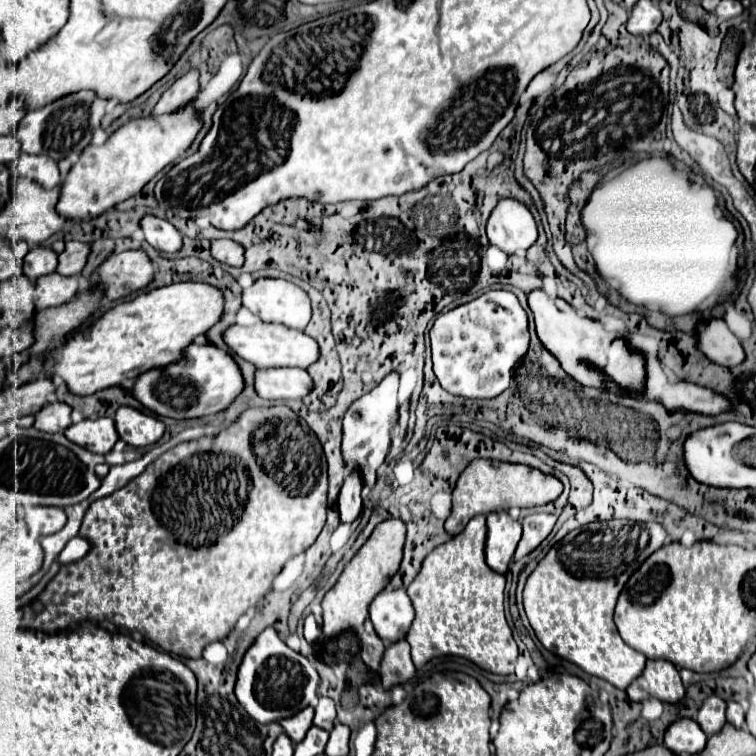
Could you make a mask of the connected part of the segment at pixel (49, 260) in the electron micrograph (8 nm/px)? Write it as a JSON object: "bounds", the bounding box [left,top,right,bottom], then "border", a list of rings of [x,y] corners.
{"bounds":[23,248,57,278],"border":[[[33,248],[27,256],[25,256],[25,264],[23,264],[23,274],[27,278],[41,278],[41,276],[47,276],[55,270],[57,266],[57,254],[51,250],[51,248]]]}

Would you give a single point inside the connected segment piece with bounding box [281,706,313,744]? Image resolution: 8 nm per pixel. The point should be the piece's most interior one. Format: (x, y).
(296, 727)

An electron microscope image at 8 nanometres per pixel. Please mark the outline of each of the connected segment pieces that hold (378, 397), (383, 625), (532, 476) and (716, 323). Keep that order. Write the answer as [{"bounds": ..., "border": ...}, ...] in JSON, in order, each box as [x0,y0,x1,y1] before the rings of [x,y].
[{"bounds":[341,374,399,486],"border":[[[389,374],[377,388],[355,400],[349,410],[345,412],[345,426],[343,426],[343,444],[341,454],[347,470],[357,470],[363,486],[373,486],[377,480],[377,468],[383,464],[385,454],[389,450],[389,430],[391,430],[391,416],[397,410],[397,388],[399,376]]]},{"bounds":[369,588,413,642],"border":[[[387,588],[375,596],[369,606],[369,618],[385,642],[397,642],[407,636],[413,622],[413,602],[405,588]]]},{"bounds":[445,460,563,534],"border":[[[473,460],[459,476],[453,490],[453,510],[445,520],[445,530],[449,534],[459,534],[467,522],[477,514],[489,514],[497,510],[517,508],[533,508],[543,506],[557,500],[563,492],[563,484],[559,478],[551,474],[543,474],[531,466],[523,464],[507,464],[495,460]]]},{"bounds":[697,320,745,366],"border":[[[711,320],[705,326],[697,326],[699,348],[711,362],[719,366],[739,366],[745,360],[745,350],[737,336],[727,328],[725,320]]]}]

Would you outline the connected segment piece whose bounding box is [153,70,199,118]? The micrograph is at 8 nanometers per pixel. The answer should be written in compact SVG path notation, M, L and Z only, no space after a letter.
M191 70L183 78L175 80L175 84L163 92L161 100L157 102L157 106L153 110L153 116L157 118L163 114L179 112L183 106L193 102L193 98L197 96L197 90L199 90L199 74L195 70Z

